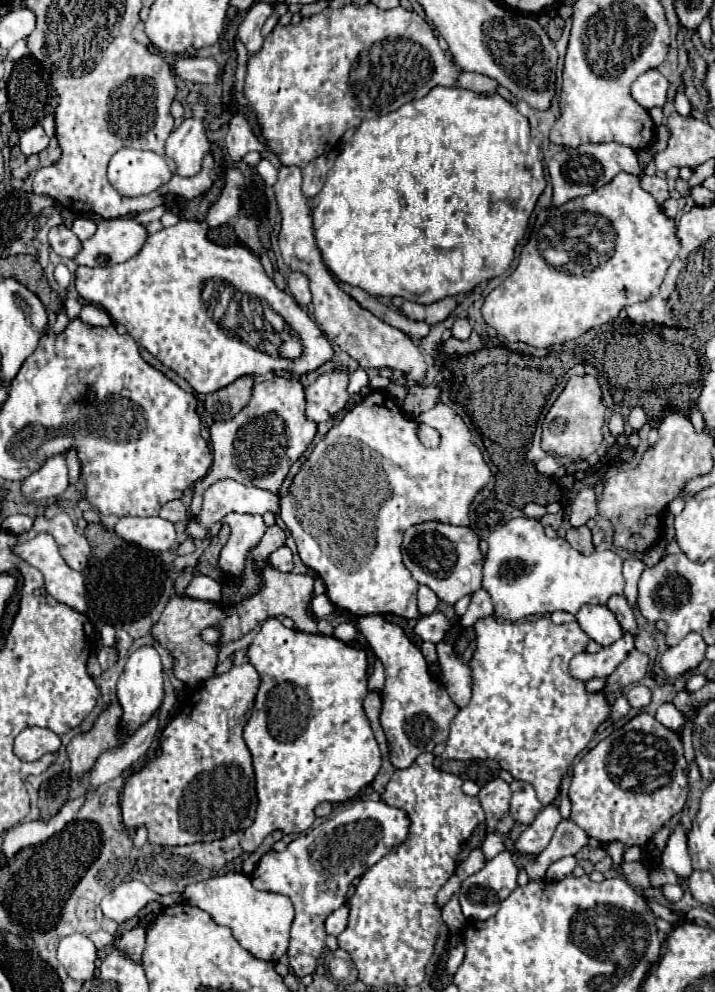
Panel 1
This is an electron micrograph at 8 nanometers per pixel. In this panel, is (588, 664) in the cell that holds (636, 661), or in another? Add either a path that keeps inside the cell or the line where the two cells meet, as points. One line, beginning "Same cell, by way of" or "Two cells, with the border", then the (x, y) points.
Two cells, with the border (607, 678), (635, 648)

